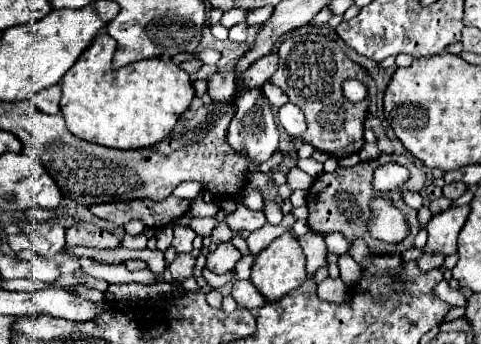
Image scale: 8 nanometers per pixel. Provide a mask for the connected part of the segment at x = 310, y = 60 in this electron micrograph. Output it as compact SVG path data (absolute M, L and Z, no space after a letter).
M294 35L282 41L278 47L280 67L270 77L274 85L278 85L290 99L290 103L298 105L304 115L308 129L300 141L312 143L316 149L324 153L332 153L342 159L352 153L358 153L364 145L364 119L368 111L368 99L362 103L348 103L342 97L342 83L346 79L364 79L364 69L354 63L336 41L324 35Z

